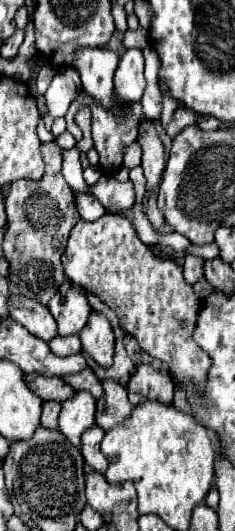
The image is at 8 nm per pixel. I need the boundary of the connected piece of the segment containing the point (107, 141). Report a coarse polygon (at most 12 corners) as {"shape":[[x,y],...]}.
{"shape":[[86,92],[66,114],[68,132],[82,138],[74,114],[92,110],[92,138],[105,171],[123,166],[137,140],[138,120],[118,120]]}

